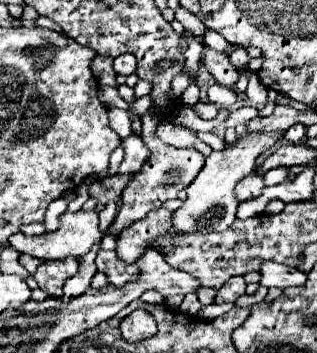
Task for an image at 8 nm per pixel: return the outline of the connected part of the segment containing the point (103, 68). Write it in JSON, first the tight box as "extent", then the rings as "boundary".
{"extent":[91,54,119,86],"boundary":[[[97,54],[93,64],[91,64],[93,76],[97,78],[99,84],[107,84],[107,86],[119,86],[115,82],[115,70],[113,70],[113,58],[111,56],[101,56]]]}

